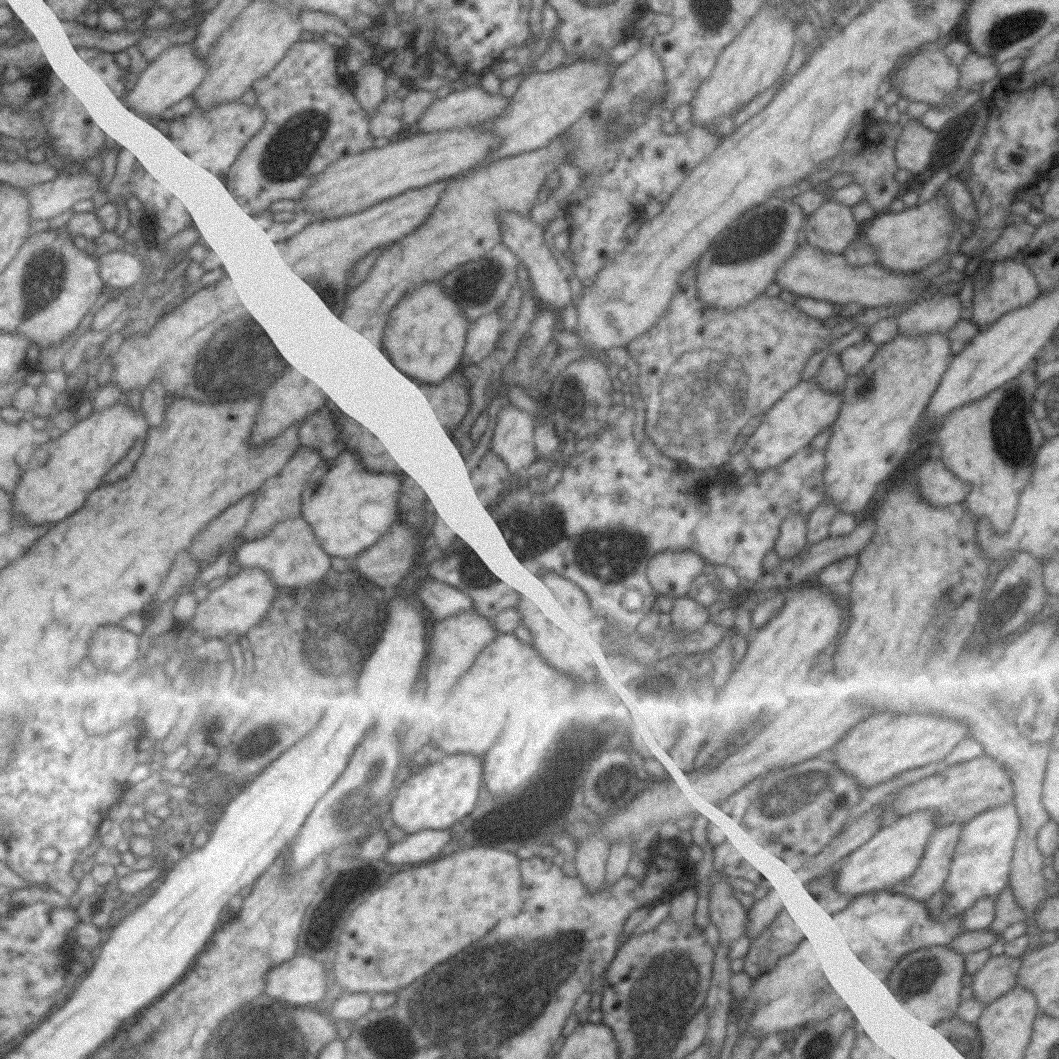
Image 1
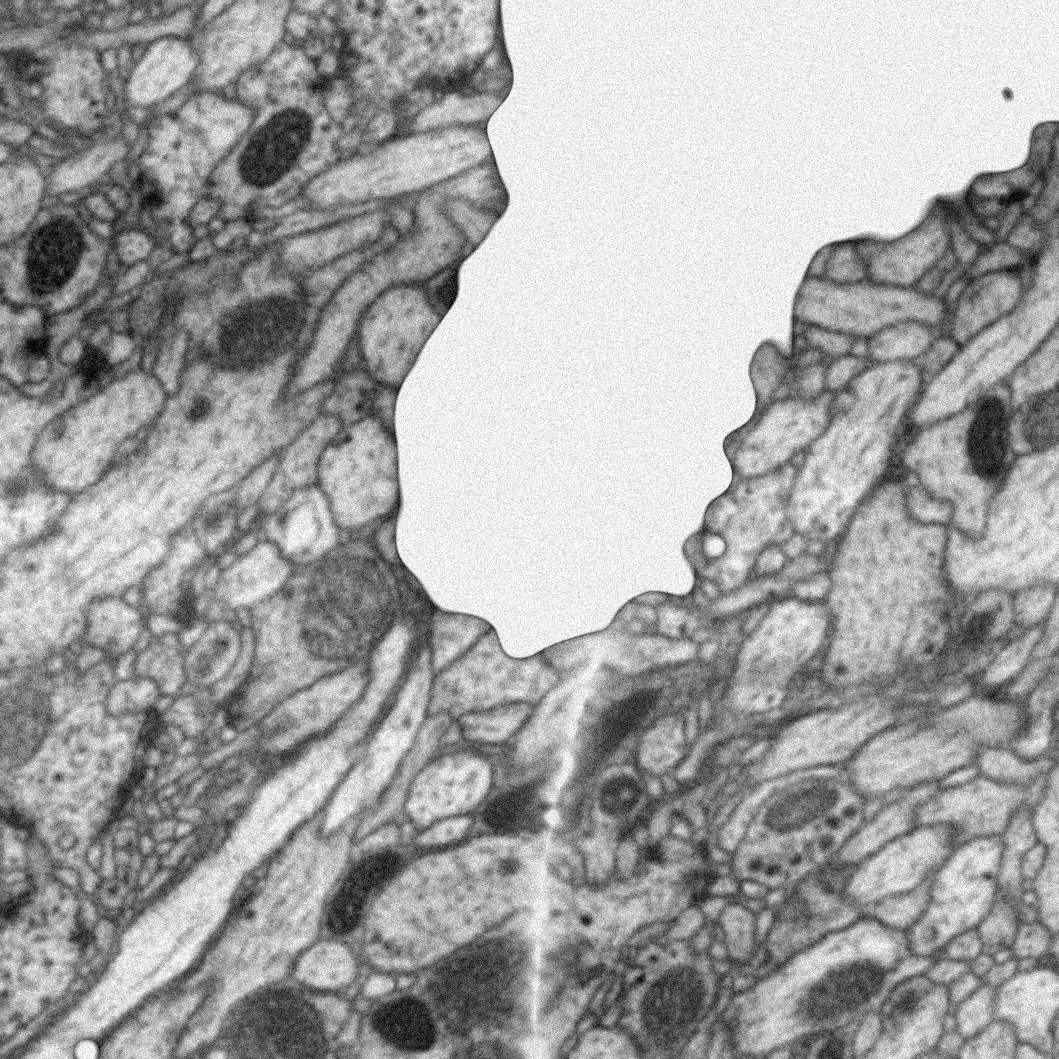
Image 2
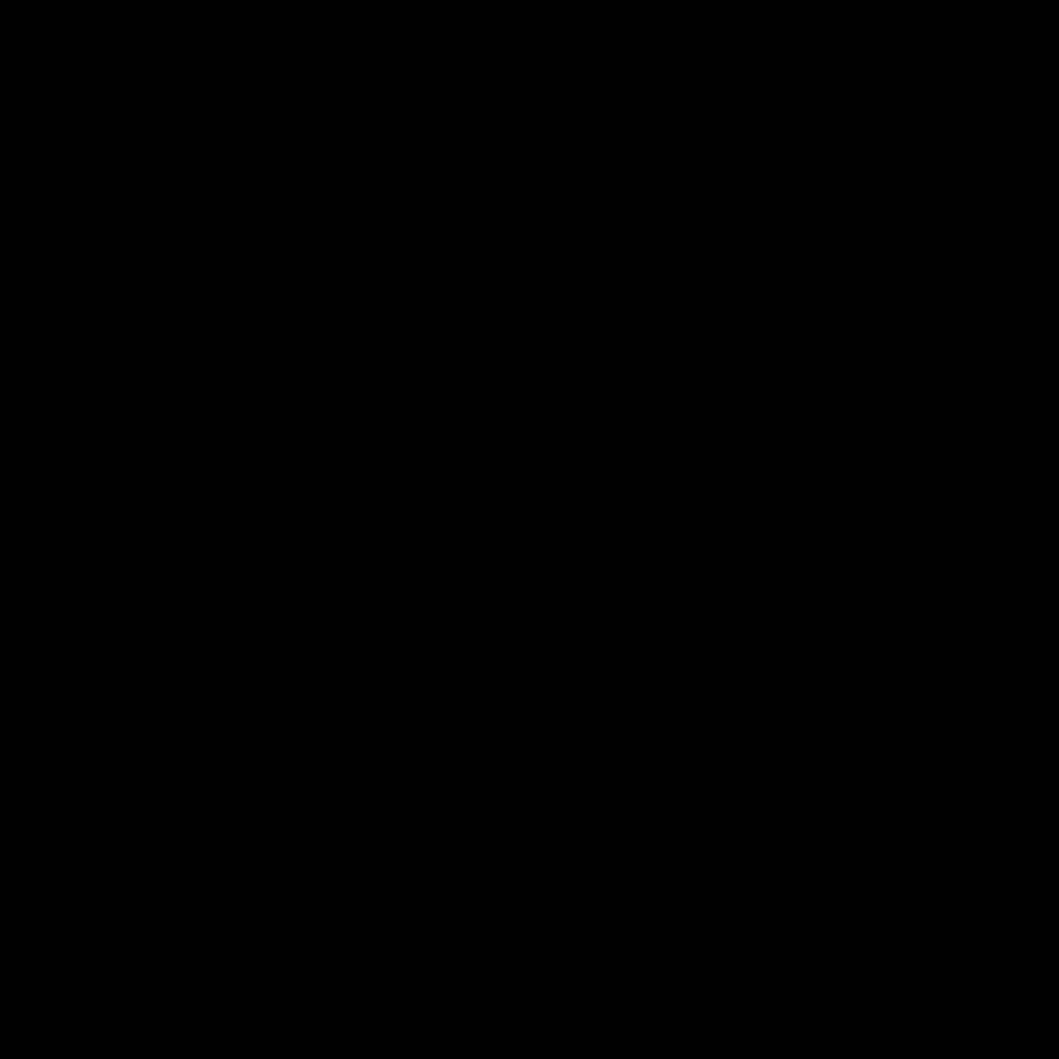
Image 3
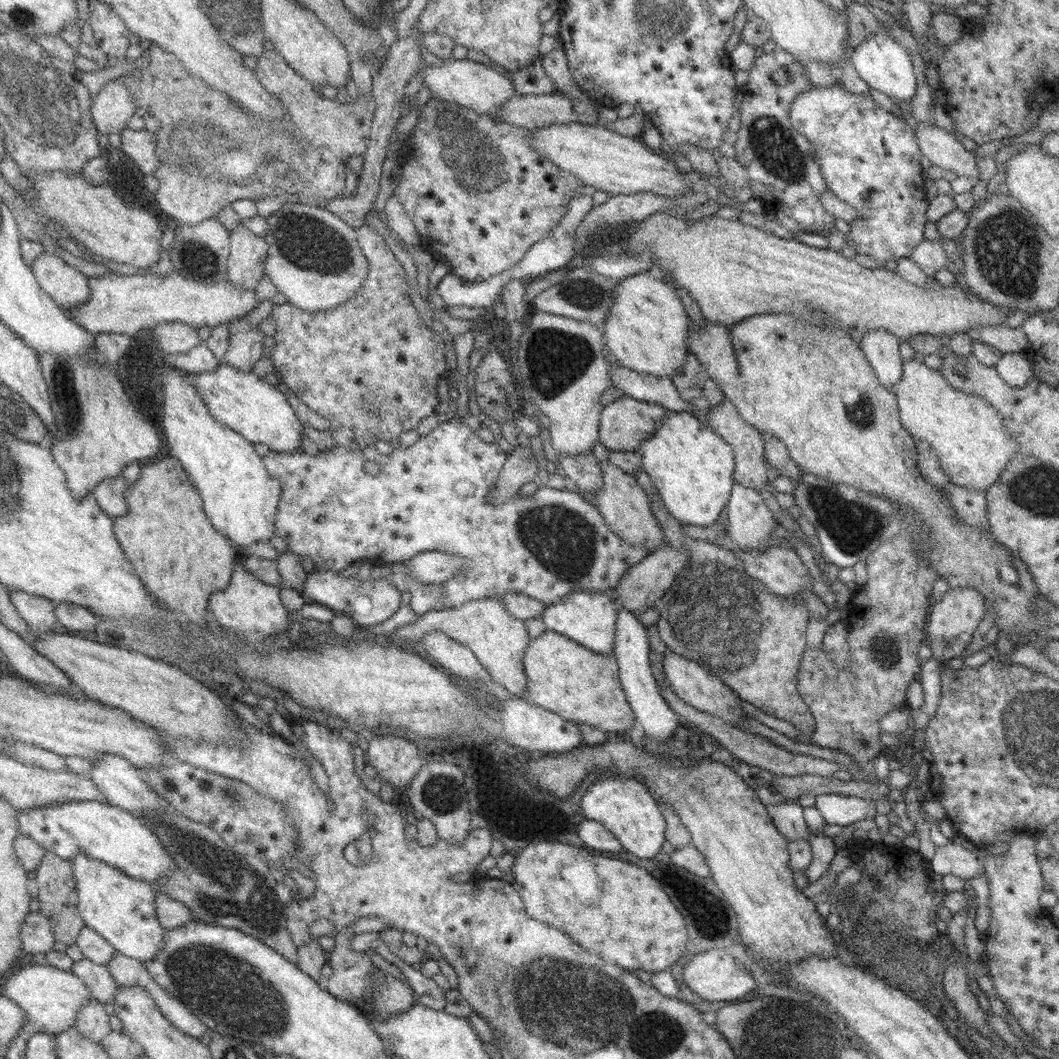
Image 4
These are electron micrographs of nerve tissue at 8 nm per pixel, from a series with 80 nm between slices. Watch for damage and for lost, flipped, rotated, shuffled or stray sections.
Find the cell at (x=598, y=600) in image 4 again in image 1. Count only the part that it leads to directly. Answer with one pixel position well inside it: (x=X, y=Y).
(x=457, y=640)

